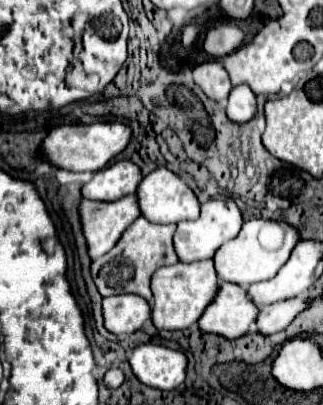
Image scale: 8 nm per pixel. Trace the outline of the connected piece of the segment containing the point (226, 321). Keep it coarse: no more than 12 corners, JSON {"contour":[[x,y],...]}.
{"contour":[[220,282],[200,316],[208,334],[240,338],[258,308],[244,288]]}

